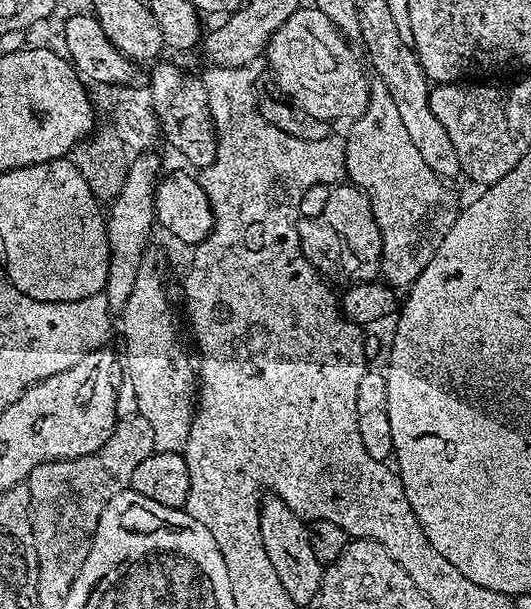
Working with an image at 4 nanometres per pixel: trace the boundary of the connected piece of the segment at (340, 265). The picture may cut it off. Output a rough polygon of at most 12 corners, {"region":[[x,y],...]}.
{"region":[[340,183],[299,222],[324,278],[373,281],[383,236],[363,190]]}

